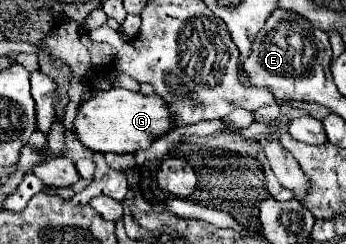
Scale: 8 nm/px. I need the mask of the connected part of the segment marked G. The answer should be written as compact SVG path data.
M128 89L96 91L78 109L74 121L74 131L82 145L102 153L134 153L148 149L156 141L156 137L168 133L170 129L170 109L166 109L166 101L162 101L162 97L142 95Z

